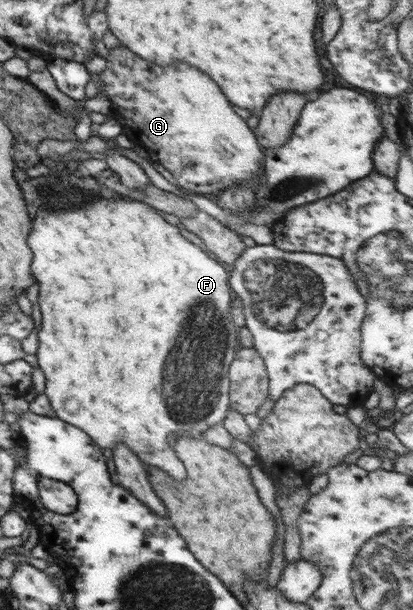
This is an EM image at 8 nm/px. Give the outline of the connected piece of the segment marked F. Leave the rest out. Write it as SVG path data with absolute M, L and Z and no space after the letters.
M127 197L111 198L95 200L91 204L85 204L85 208L71 212L41 210L39 214L32 220L27 244L33 254L31 273L39 280L39 306L43 312L43 328L38 334L39 347L33 357L46 378L43 394L50 401L57 418L85 431L101 448L113 450L117 444L125 444L145 466L151 464L167 472L173 480L183 482L187 469L175 454L174 447L169 444L169 436L175 432L201 435L207 428L221 424L225 420L225 414L231 409L228 370L240 347L240 328L232 322L230 316L231 302L235 296L228 284L229 271L221 266L217 258L210 258L204 248L183 237L179 227L167 222L161 211L145 202Z

